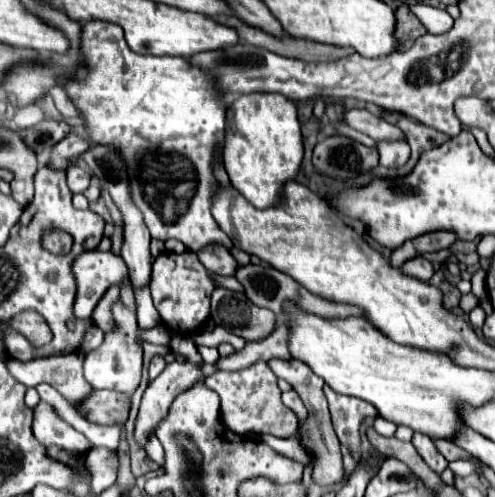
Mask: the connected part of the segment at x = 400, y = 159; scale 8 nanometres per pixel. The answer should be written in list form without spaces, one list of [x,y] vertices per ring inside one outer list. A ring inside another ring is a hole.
[[[377,141],[377,151],[381,155],[379,163],[385,167],[401,167],[409,159],[407,141]]]

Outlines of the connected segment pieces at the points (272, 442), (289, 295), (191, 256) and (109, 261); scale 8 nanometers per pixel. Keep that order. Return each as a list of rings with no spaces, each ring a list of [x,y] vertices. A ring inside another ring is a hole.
[[[259,435],[259,439],[263,443],[267,443],[269,447],[273,447],[275,451],[279,451],[279,453],[283,453],[283,455],[287,455],[287,457],[303,463],[303,465],[307,465],[311,461],[311,457],[307,457],[307,453],[303,453],[303,445],[299,445],[297,443],[299,439],[295,439],[295,437],[293,439],[277,439],[271,435]]]
[[[249,263],[245,267],[239,267],[235,277],[245,287],[245,293],[251,295],[251,301],[255,305],[267,307],[267,309],[271,309],[279,317],[283,313],[283,303],[287,303],[287,301],[291,301],[293,305],[299,305],[299,309],[307,309],[309,313],[315,313],[315,315],[327,317],[327,319],[335,319],[335,317],[363,317],[363,313],[359,313],[359,309],[355,309],[353,305],[335,305],[333,301],[327,301],[325,297],[313,295],[303,285],[299,285],[295,279],[291,279],[289,275],[285,275],[285,273],[277,271],[277,269],[271,269],[271,267],[261,267],[261,265]]]
[[[185,251],[181,255],[161,253],[153,265],[153,303],[161,315],[161,323],[173,329],[173,333],[195,333],[199,327],[203,327],[211,313],[211,293],[215,287],[215,281],[209,277],[207,269],[199,265],[199,259],[193,251]]]
[[[111,251],[83,253],[81,257],[75,259],[73,273],[77,279],[77,301],[75,301],[77,317],[90,317],[95,305],[111,285],[131,287],[129,269],[123,257]]]

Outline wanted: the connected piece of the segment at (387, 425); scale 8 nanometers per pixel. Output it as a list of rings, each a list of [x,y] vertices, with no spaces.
[[[377,417],[375,423],[373,423],[373,427],[375,427],[375,431],[377,431],[379,435],[383,435],[383,437],[393,437],[393,435],[395,435],[395,429],[397,429],[395,423],[391,423],[391,421],[383,419],[383,417]]]

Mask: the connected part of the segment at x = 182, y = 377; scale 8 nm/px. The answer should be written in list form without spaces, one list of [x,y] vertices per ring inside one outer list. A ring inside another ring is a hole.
[[[173,335],[169,347],[171,347],[171,351],[175,351],[179,355],[185,355],[187,357],[187,363],[177,363],[177,361],[169,363],[165,367],[165,371],[155,381],[151,381],[149,387],[145,389],[143,399],[141,399],[141,407],[139,407],[139,415],[137,415],[137,421],[135,421],[135,431],[133,431],[133,439],[139,445],[139,449],[145,449],[149,437],[159,427],[159,421],[163,421],[163,417],[167,417],[167,409],[171,407],[171,403],[175,401],[175,397],[179,393],[183,393],[185,389],[189,389],[197,379],[203,379],[203,373],[201,373],[203,359],[197,353],[197,347],[195,347],[193,339],[189,335]]]

